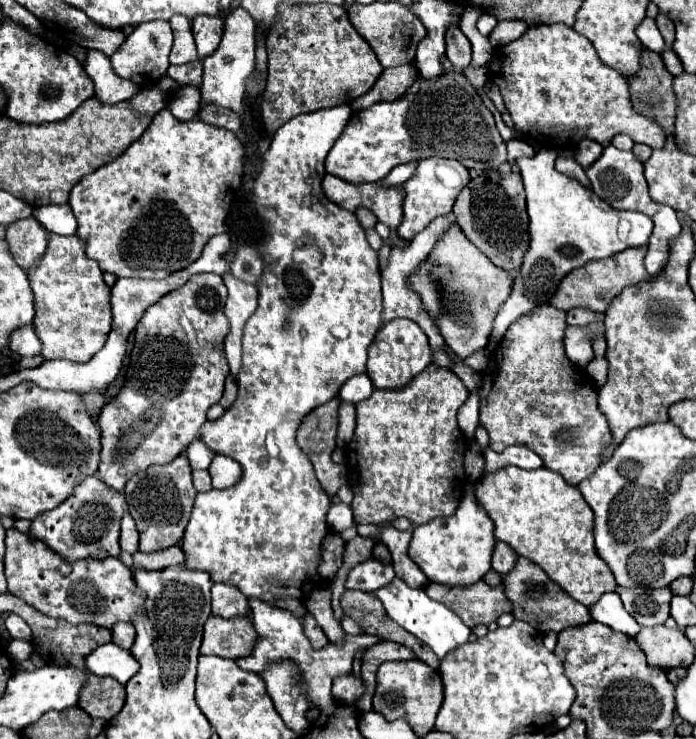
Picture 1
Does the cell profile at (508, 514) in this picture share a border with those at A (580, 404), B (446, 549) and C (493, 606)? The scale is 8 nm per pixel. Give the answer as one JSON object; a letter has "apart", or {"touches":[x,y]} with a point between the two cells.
{"A":{"touches":[561,476]},"B":{"touches":[487,515]},"C":"apart"}

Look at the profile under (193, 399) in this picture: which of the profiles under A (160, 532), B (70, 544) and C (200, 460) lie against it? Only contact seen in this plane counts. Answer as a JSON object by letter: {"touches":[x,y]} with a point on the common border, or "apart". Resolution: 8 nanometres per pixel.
{"A":{"touches":[151,465]},"B":{"touches":[107,484]},"C":{"touches":[191,443]}}

